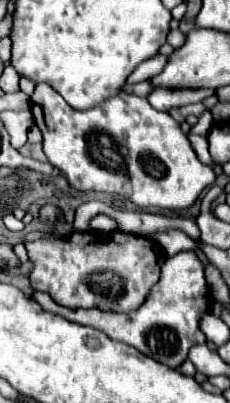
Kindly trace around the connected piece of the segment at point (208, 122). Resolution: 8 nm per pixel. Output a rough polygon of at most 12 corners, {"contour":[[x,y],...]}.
{"contour":[[209,111],[198,117],[190,132],[207,136],[214,124]]}

